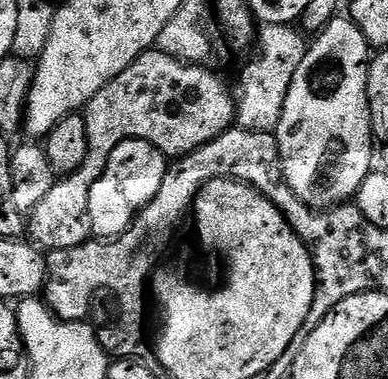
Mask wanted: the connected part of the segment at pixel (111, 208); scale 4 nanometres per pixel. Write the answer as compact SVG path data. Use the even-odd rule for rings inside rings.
M125 140L112 150L112 158L104 174L92 186L90 213L94 236L112 240L122 235L134 222L135 216L145 208L152 198L162 189L168 167L167 157L161 150L143 140Z

